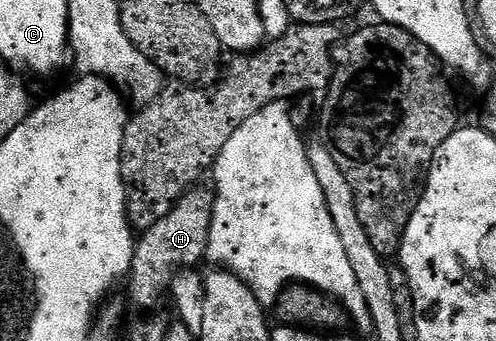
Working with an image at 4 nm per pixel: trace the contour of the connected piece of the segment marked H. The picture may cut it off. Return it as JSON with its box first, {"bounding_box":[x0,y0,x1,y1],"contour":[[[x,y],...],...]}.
{"bounding_box":[128,186,214,308],"contour":[[[195,186],[190,191],[185,192],[176,202],[176,206],[156,226],[145,229],[146,236],[137,241],[132,266],[128,277],[130,284],[130,300],[138,308],[154,308],[167,295],[173,276],[181,269],[193,269],[198,263],[208,256],[210,247],[210,227],[212,226],[212,214],[214,213],[214,192],[207,190],[205,192],[202,186]]]}

